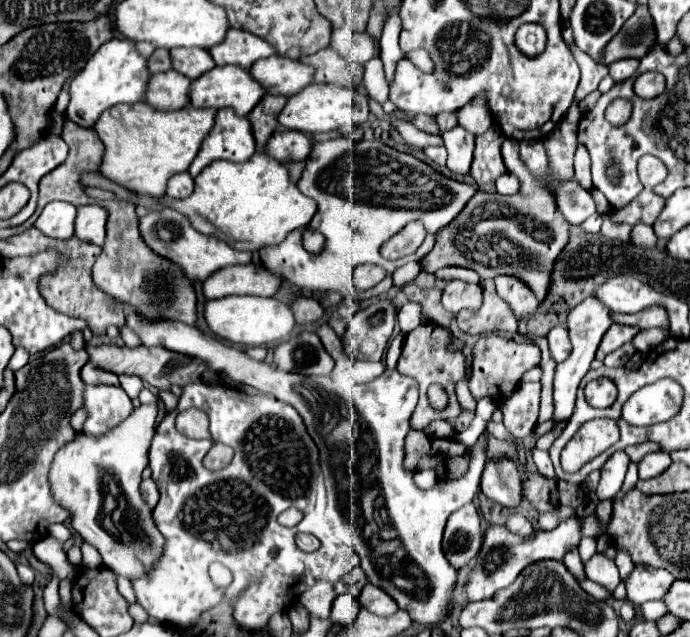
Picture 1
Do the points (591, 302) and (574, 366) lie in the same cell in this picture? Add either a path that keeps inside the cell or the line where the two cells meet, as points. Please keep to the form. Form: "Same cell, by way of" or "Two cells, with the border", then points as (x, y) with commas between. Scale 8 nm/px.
Same cell, by way of (590, 342), (574, 360)

